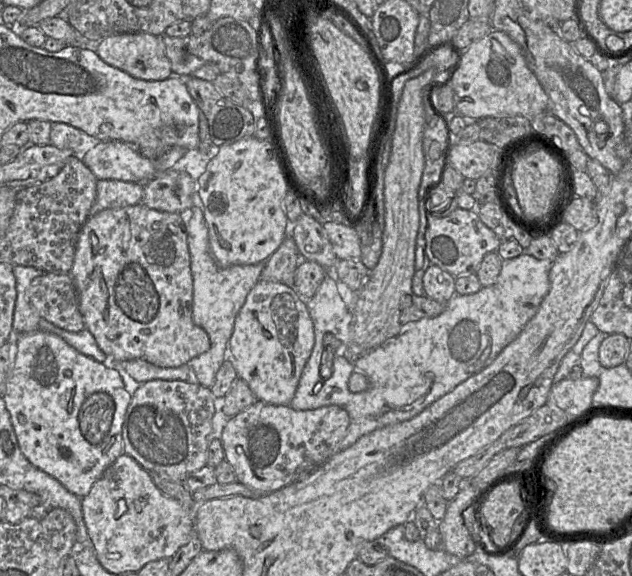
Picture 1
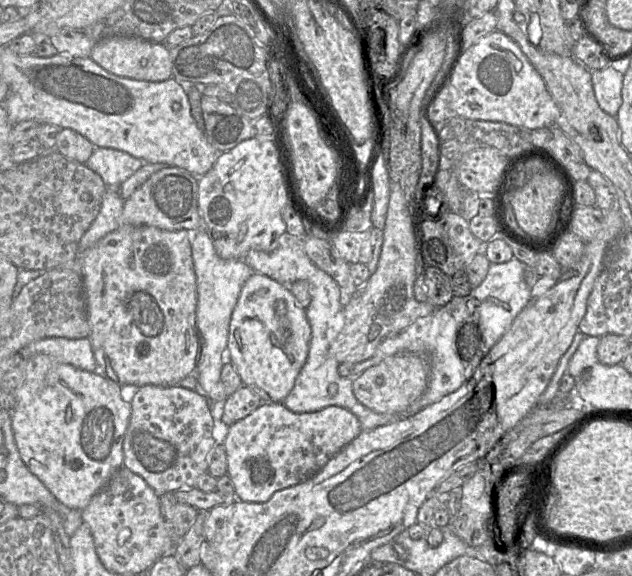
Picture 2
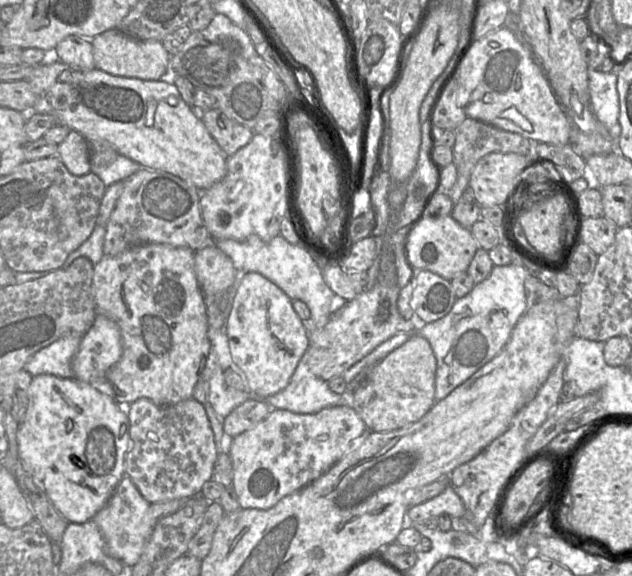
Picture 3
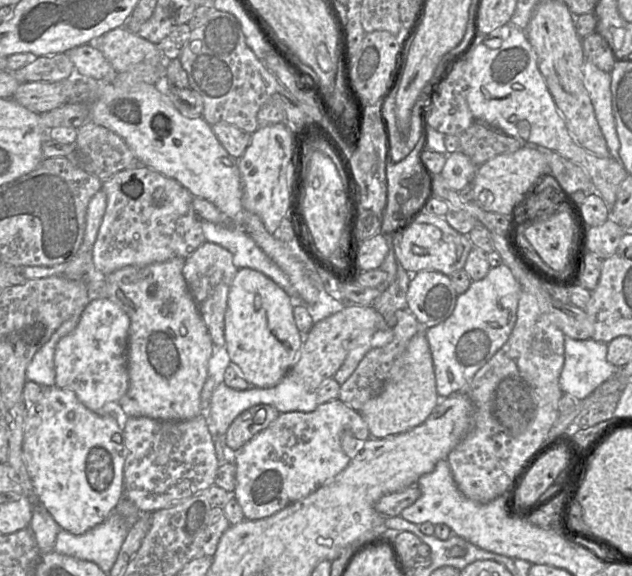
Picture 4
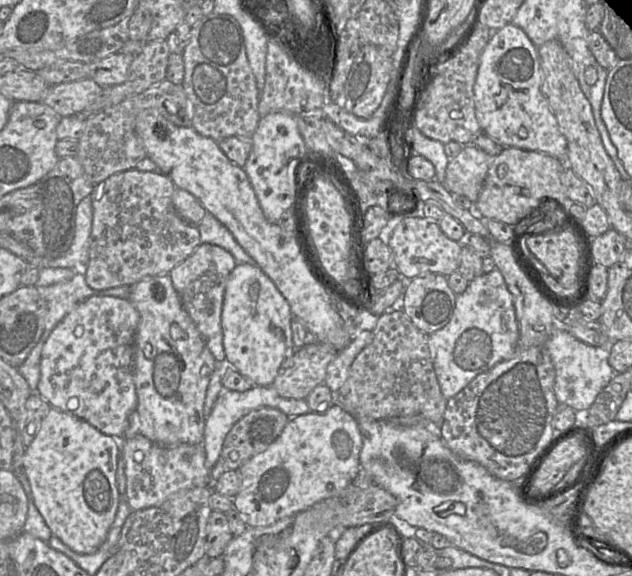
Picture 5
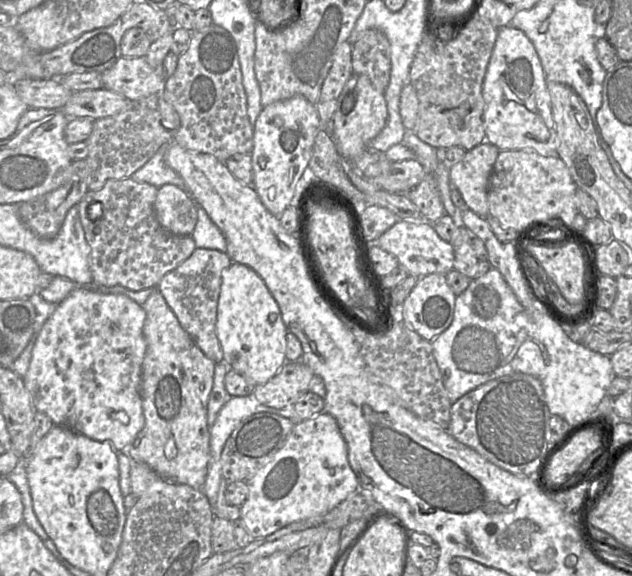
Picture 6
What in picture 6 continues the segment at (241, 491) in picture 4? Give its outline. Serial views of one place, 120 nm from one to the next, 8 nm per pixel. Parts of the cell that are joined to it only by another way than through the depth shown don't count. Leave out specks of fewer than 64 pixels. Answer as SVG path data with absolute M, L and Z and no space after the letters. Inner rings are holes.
M322 412L294 424L283 447L247 483L249 492L240 519L253 539L306 518L324 514L359 489L348 461L346 442L333 416Z

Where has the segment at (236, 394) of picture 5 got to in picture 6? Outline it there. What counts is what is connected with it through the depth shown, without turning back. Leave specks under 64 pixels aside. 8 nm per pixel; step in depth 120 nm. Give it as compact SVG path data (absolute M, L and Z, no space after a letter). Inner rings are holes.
M253 394L248 396L229 397L221 408L210 431L210 460L205 482L209 482L210 487L220 485L221 480L221 453L224 445L234 429L244 419L261 412L269 412L288 418L296 424L296 414L294 405L286 406L282 409L274 409L261 404Z

